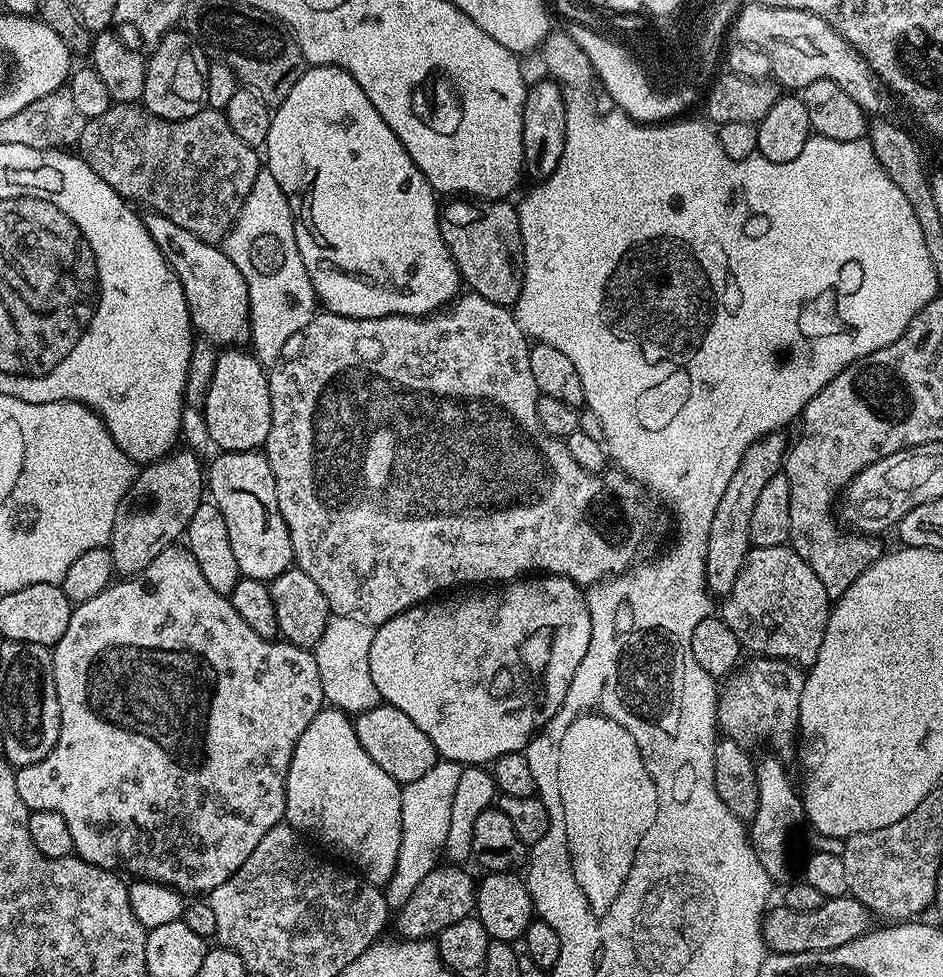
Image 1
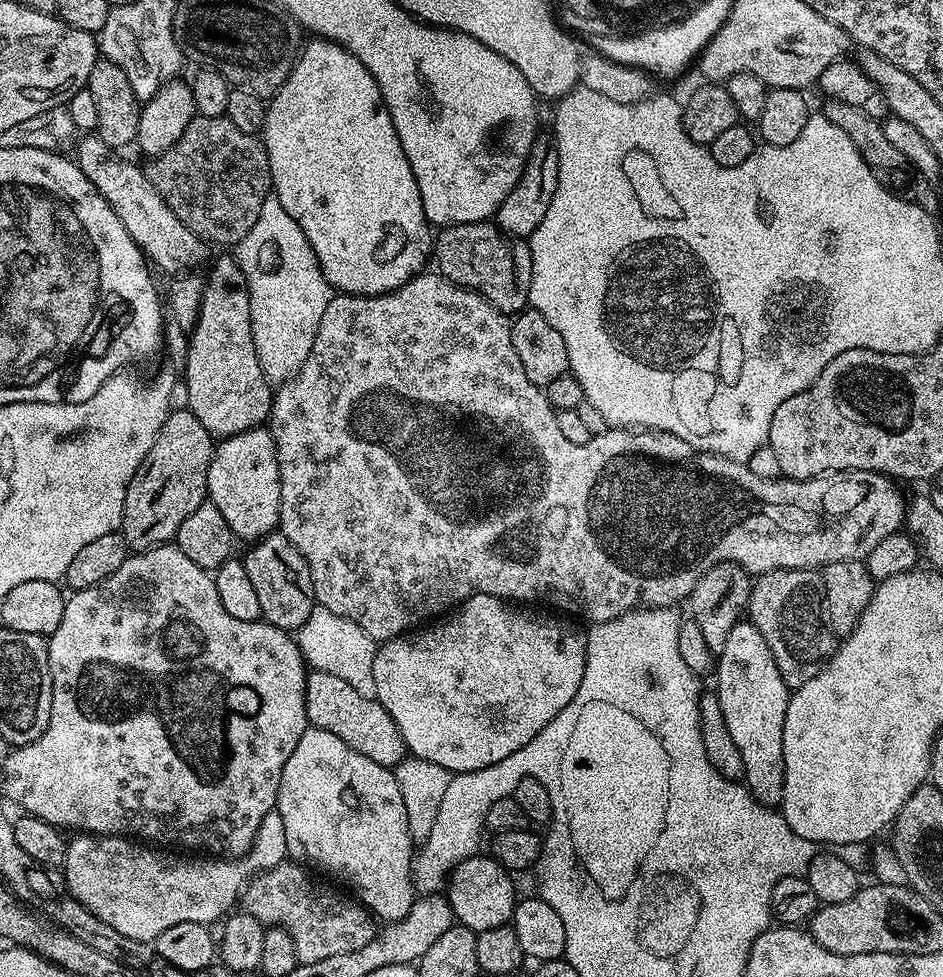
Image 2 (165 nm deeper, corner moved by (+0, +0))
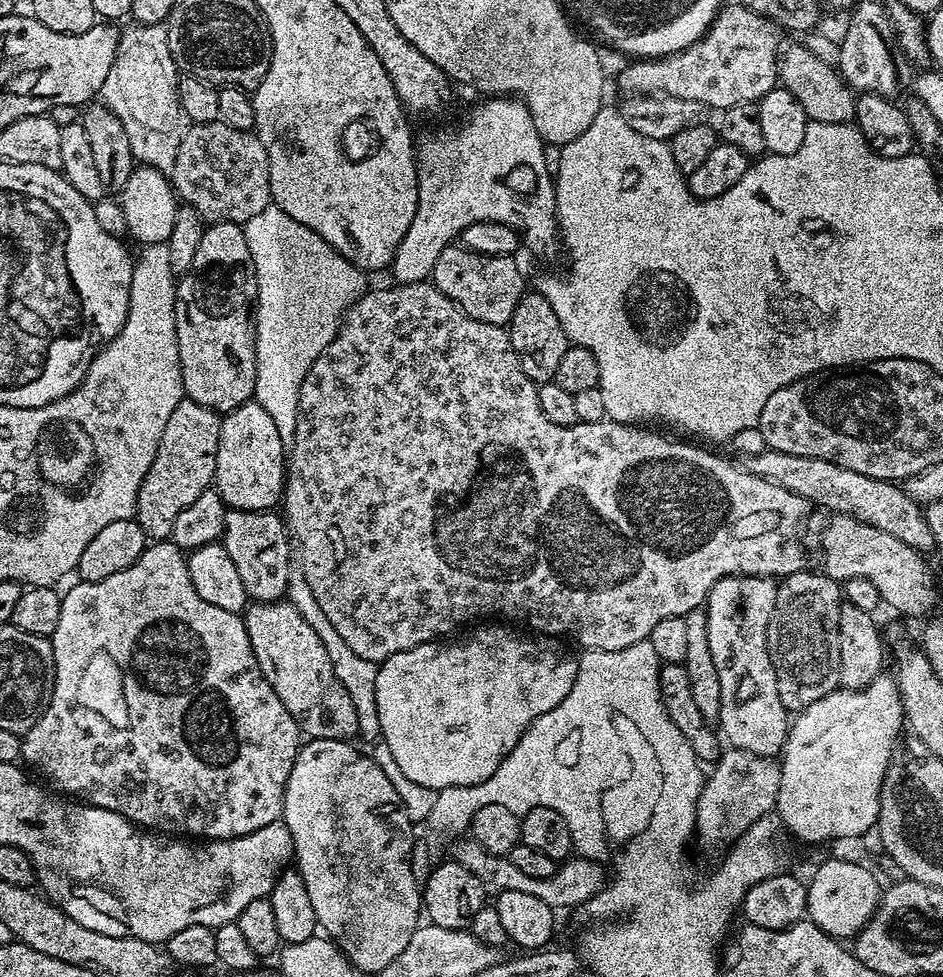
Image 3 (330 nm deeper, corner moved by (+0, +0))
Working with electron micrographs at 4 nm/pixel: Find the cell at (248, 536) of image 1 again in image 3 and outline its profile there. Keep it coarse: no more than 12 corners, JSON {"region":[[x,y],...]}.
{"region":[[262,406],[221,419],[214,487],[267,512],[284,494],[286,445]]}

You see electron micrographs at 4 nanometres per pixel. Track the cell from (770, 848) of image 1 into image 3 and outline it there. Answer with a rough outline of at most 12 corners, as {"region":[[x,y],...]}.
{"region":[[727,576],[706,601],[731,747],[783,753],[768,653],[777,581]]}

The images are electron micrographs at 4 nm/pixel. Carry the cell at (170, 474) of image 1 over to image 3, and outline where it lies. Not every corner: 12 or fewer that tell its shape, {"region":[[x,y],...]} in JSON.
{"region":[[185,398],[162,430],[134,519],[169,539],[213,487],[217,412]]}

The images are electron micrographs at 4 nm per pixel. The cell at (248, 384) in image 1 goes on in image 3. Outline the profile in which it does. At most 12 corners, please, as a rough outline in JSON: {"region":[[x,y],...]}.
{"region":[[209,223],[176,286],[185,397],[256,395],[256,271]]}

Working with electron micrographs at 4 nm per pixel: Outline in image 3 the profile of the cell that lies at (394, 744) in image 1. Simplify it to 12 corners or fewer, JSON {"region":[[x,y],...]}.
{"region":[[287,599],[249,603],[254,658],[301,733],[351,741],[358,714]]}

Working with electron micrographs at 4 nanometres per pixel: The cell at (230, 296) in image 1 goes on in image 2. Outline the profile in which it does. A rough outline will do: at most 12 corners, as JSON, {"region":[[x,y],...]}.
{"region":[[99,134],[74,159],[155,267],[202,263],[204,241],[147,171]]}

